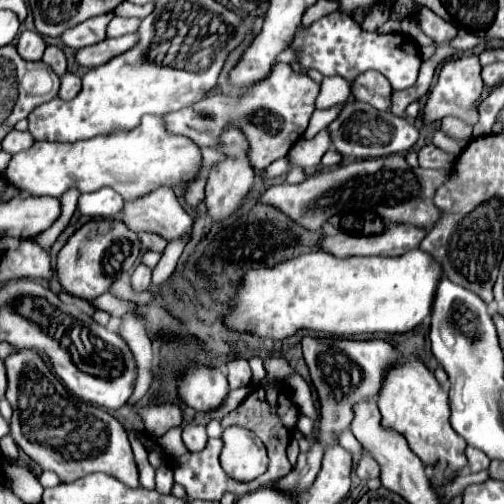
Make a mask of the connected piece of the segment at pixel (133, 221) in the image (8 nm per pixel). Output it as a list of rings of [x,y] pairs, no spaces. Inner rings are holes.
[[[158,187],[156,191],[144,195],[144,197],[126,201],[120,217],[132,231],[152,231],[152,233],[162,235],[168,241],[182,237],[192,225],[192,217],[182,209],[182,205],[178,203],[178,199],[170,187]]]

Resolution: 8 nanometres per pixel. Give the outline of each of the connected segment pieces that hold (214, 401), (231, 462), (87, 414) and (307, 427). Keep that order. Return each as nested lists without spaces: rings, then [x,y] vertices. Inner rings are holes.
[[[192,367],[180,379],[178,395],[186,405],[194,407],[196,411],[210,413],[224,405],[228,391],[230,387],[224,373],[210,367]]]
[[[224,427],[222,431],[222,469],[236,481],[250,481],[262,475],[268,467],[264,443],[244,427]]]
[[[18,349],[4,359],[4,365],[8,377],[6,399],[12,407],[10,435],[32,461],[58,473],[62,483],[100,471],[116,475],[132,489],[140,485],[128,433],[110,413],[74,397],[52,375],[36,349]]]
[[[300,413],[300,419],[298,419],[298,423],[296,423],[296,427],[302,431],[302,435],[304,437],[312,437],[312,439],[316,439],[316,433],[314,433],[314,421],[310,419],[310,417],[306,417],[306,415],[302,415]]]

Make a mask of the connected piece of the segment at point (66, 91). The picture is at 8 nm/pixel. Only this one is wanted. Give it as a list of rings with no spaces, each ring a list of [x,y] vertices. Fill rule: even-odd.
[[[64,73],[60,77],[60,93],[58,93],[58,97],[60,99],[72,99],[74,95],[78,95],[80,89],[82,89],[80,77],[74,75],[74,73]]]

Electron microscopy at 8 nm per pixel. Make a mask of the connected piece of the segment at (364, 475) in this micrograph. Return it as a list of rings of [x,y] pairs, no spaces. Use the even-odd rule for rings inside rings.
[[[362,457],[356,467],[356,475],[360,479],[376,479],[380,477],[380,465],[372,457]]]

